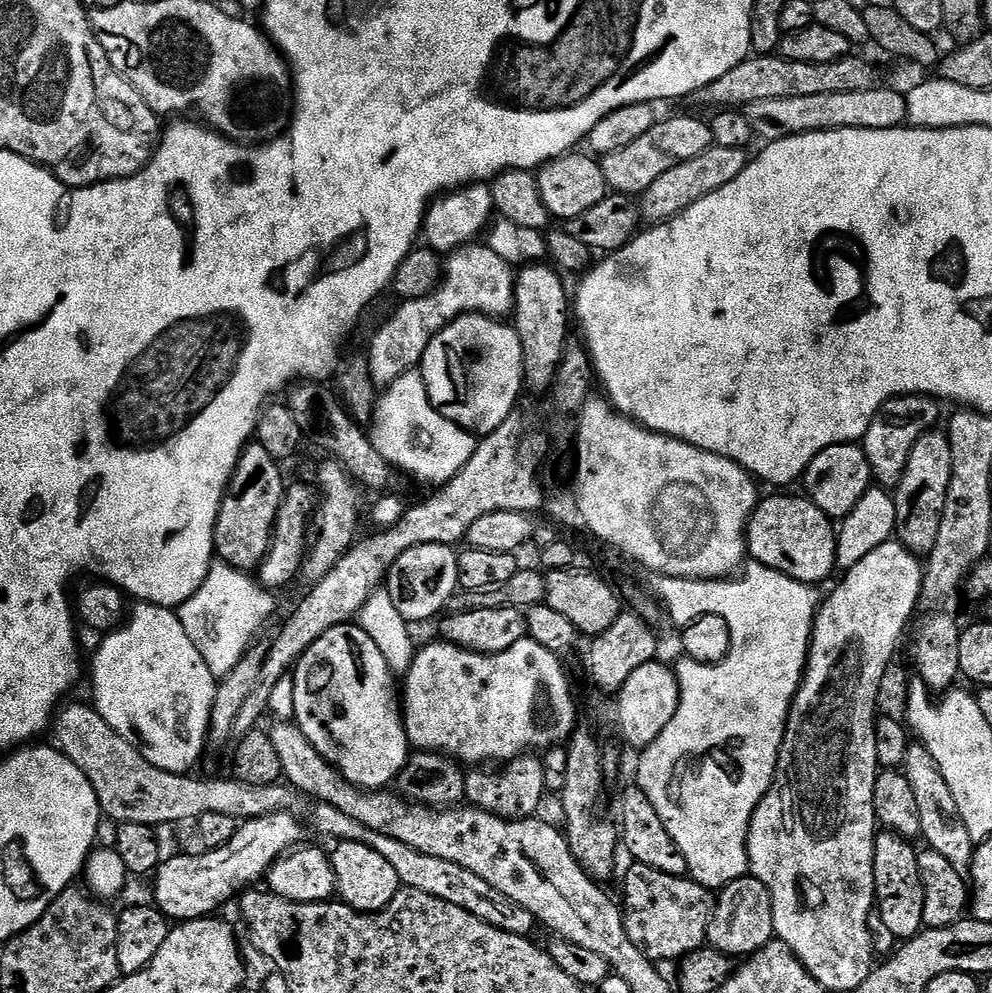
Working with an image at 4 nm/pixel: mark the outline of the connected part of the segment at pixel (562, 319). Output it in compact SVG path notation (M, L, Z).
M528 262L516 272L514 327L524 351L524 383L530 389L547 390L560 366L564 344L570 339L570 292L564 289L565 277L551 263Z

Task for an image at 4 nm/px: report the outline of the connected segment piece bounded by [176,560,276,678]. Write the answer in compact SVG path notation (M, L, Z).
M213 561L199 590L176 610L190 642L210 667L212 676L217 678L228 674L244 657L255 641L254 636L276 608L275 595L248 576L251 575L223 561Z

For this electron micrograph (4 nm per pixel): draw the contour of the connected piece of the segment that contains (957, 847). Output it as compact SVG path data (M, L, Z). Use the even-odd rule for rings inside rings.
M919 742L909 743L902 771L918 802L918 822L922 822L920 836L928 843L925 845L931 851L942 854L942 858L947 858L950 866L967 869L972 863L974 841L970 838L970 830L966 830L966 822L962 822L962 814L958 814L958 802L954 802L954 794L950 794L950 786L946 786L946 778L942 778L938 762L930 758L930 750Z

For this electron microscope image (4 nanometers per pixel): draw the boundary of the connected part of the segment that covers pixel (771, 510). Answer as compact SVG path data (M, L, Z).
M807 495L800 496L768 496L759 501L752 517L748 520L746 531L746 552L755 563L778 570L790 578L794 578L803 584L820 586L820 583L827 578L831 572L837 571L836 565L836 538L837 529L834 527L834 521L822 514L818 506L808 499Z

